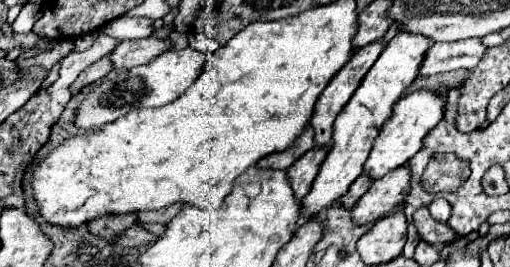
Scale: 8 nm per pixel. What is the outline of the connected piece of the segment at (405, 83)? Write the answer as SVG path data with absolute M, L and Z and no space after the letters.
M397 33L379 59L375 61L373 69L365 75L363 85L359 85L357 93L351 97L351 101L345 105L345 109L337 115L333 123L333 145L327 153L327 159L323 161L323 167L319 169L311 191L301 199L301 217L303 219L315 219L323 213L323 209L331 207L335 201L339 201L341 195L347 193L351 183L361 175L363 163L369 157L371 145L387 117L391 117L393 105L399 101L405 89L411 87L411 83L417 77L419 61L423 61L425 49L431 47L431 41L427 37L411 35L411 33Z

